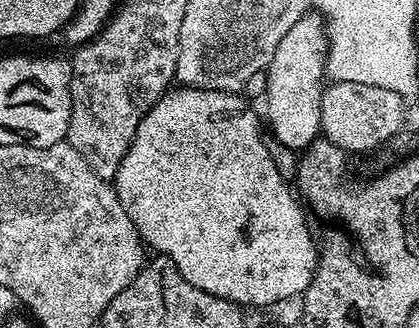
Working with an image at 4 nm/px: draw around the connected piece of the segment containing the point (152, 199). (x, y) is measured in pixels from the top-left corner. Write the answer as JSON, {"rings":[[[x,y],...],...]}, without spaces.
{"rings":[[[176,86],[165,92],[160,101],[142,118],[134,134],[134,142],[130,142],[130,150],[126,150],[122,166],[118,166],[114,187],[122,202],[122,210],[130,214],[130,222],[134,222],[141,240],[153,253],[170,258],[182,278],[190,282],[190,286],[198,286],[198,290],[206,290],[206,294],[233,300],[241,306],[253,304],[256,308],[264,308],[267,304],[276,304],[279,300],[290,299],[291,296],[299,297],[307,290],[312,275],[316,272],[318,244],[316,246],[312,241],[312,232],[304,221],[304,212],[300,209],[301,201],[294,195],[289,181],[284,180],[282,174],[278,174],[278,166],[274,166],[274,158],[270,158],[268,153],[266,136],[260,133],[260,120],[256,117],[255,110],[247,103],[251,104],[243,95],[209,88]]]}

